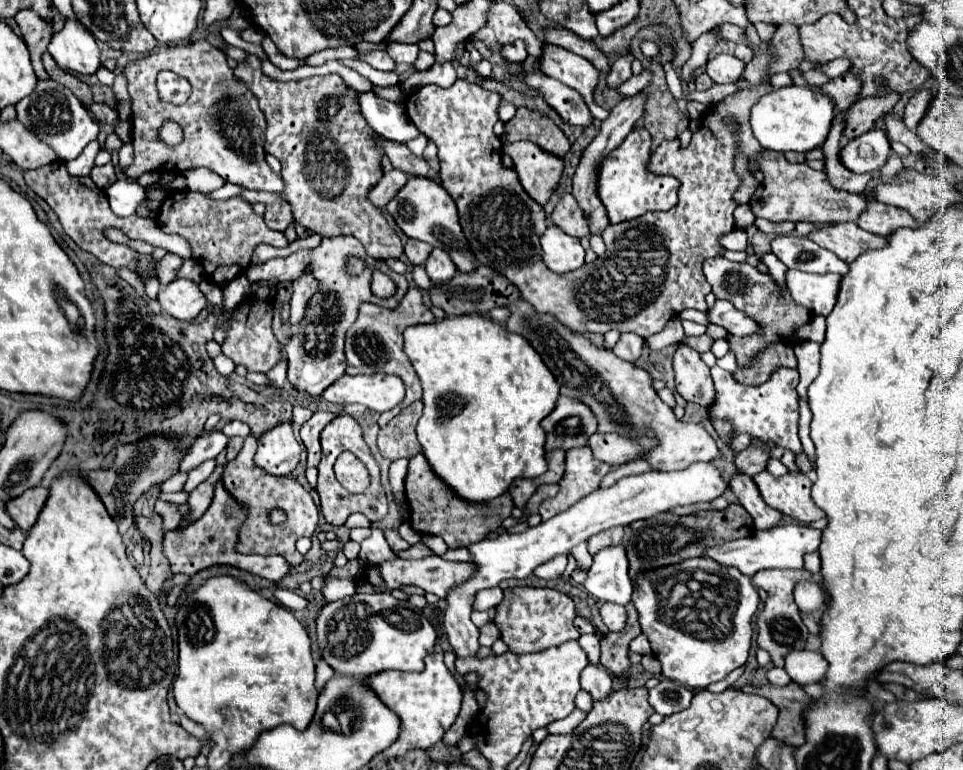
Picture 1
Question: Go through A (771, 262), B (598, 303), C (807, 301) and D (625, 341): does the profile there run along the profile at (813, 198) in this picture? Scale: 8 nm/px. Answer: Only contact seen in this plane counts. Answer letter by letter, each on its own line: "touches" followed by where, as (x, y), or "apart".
A: apart
B: touches (756, 160)
C: apart
D: apart

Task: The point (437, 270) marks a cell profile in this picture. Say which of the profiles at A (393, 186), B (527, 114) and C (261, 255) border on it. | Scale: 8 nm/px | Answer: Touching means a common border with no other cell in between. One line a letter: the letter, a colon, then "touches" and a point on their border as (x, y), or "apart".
A: apart
B: apart
C: apart

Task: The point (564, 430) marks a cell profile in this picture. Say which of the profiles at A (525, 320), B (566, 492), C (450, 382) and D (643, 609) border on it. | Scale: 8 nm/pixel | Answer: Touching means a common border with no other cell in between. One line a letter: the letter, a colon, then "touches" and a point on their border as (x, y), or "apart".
A: touches (584, 405)
B: touches (575, 447)
C: touches (543, 427)
D: apart

